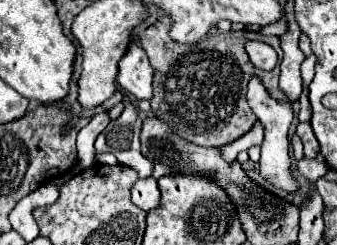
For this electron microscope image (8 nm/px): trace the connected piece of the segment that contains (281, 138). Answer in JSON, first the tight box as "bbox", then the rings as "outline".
{"bbox":[246,77,298,193],"outline":[[[252,77],[250,83],[248,83],[248,93],[246,93],[246,99],[252,107],[252,111],[258,115],[258,121],[264,125],[266,129],[266,137],[264,137],[264,143],[262,143],[262,157],[260,157],[260,173],[276,187],[280,189],[286,189],[288,193],[294,193],[298,191],[298,183],[292,179],[290,175],[290,157],[288,157],[288,147],[290,147],[290,141],[288,141],[288,131],[290,131],[290,125],[294,121],[294,111],[292,111],[292,105],[286,103],[286,101],[276,101],[270,91],[264,87],[262,79],[260,77]]]}

